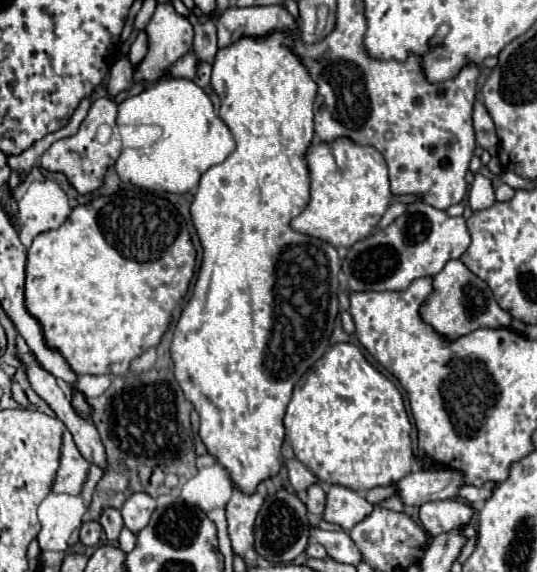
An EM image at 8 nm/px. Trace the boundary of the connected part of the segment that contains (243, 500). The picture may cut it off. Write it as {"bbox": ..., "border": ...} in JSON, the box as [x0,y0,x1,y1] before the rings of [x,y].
{"bbox":[225,482,267,556],"border":[[[265,482],[257,486],[255,494],[245,494],[235,486],[233,496],[225,506],[225,516],[229,522],[229,538],[233,544],[233,552],[239,556],[243,556],[253,546],[253,524],[265,494],[267,494]]]}

